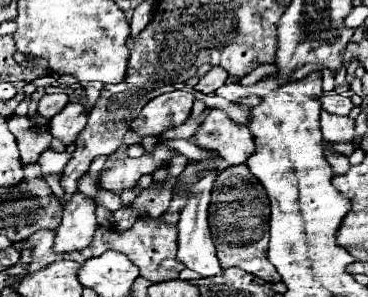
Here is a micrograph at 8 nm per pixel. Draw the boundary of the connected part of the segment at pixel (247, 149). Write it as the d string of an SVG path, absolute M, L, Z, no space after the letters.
M209 109L205 121L191 137L193 143L205 149L215 149L227 161L227 165L245 163L255 151L249 129L229 119L221 109Z

